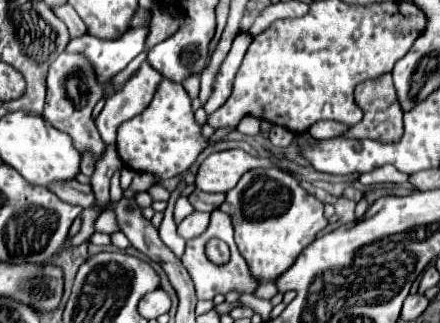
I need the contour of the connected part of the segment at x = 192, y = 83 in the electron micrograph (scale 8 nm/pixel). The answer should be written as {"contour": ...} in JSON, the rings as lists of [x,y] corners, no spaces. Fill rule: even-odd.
{"contour":[[[192,74],[192,76],[188,76],[182,84],[184,84],[184,90],[188,92],[188,96],[190,96],[192,100],[198,98],[198,92],[200,92],[200,76]]]}

